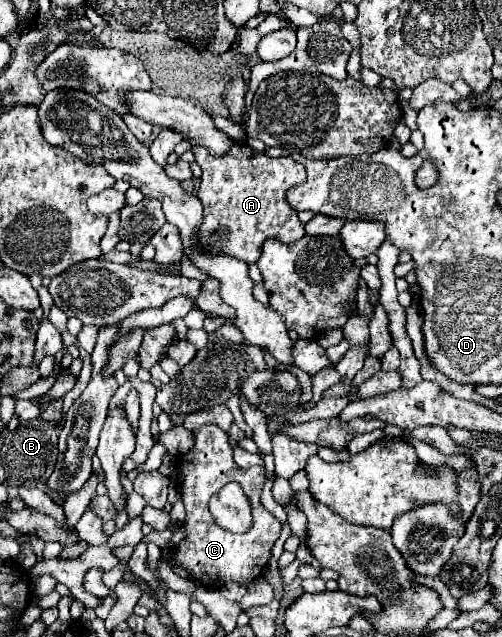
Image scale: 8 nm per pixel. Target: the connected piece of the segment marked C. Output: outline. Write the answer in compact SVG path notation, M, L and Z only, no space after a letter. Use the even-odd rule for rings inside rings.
M215 424L201 426L199 430L193 432L193 438L195 438L193 448L179 460L179 472L183 476L179 492L185 504L185 522L183 522L185 538L177 546L173 546L171 564L183 568L193 580L197 580L205 588L219 588L229 580L237 584L247 584L263 574L271 558L271 548L281 536L281 522L261 504L265 468L261 466L239 468L233 460L229 436ZM227 482L237 482L249 494L249 502L253 508L253 526L249 528L249 532L231 534L229 530L217 526L207 508L209 498L217 494Z

